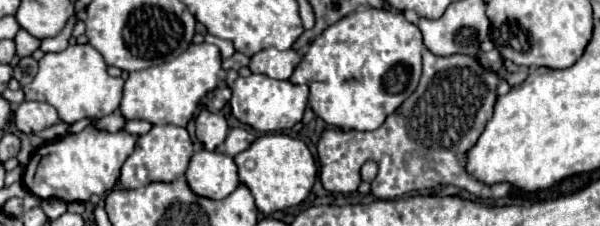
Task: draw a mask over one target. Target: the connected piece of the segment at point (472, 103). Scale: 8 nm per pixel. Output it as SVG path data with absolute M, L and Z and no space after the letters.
M425 50L423 52L423 76L421 76L417 90L385 120L381 128L373 132L359 132L359 130L341 132L341 128L329 128L323 132L317 144L317 152L319 152L319 162L321 162L321 182L325 190L343 192L343 194L355 192L361 182L361 166L373 160L379 166L377 178L371 182L371 192L377 198L397 198L411 190L429 190L429 188L447 186L447 184L459 186L479 200L499 200L507 196L511 190L509 184L497 184L489 188L469 178L463 170L465 150L469 150L469 146L477 142L481 130L485 128L485 122L493 114L493 106L497 100L497 84L499 84L499 78L489 70L481 70L475 58L459 56L459 54L433 56L429 50Z

